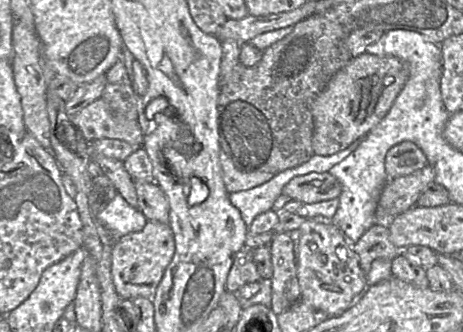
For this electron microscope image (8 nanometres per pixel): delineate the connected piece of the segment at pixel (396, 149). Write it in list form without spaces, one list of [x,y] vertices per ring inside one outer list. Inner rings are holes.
[[[410,141],[391,147],[385,156],[385,170],[389,179],[407,176],[427,164],[428,160],[424,152]]]

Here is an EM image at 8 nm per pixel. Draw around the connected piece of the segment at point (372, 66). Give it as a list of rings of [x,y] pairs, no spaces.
[[[363,53],[338,70],[312,104],[314,155],[331,156],[363,138],[388,113],[409,78],[409,66],[396,57]]]

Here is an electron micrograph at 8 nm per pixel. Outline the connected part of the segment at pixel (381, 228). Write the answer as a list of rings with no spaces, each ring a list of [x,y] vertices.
[[[388,224],[372,225],[355,243],[354,251],[359,256],[360,268],[365,274],[369,272],[374,260],[393,260],[402,252],[390,241]]]

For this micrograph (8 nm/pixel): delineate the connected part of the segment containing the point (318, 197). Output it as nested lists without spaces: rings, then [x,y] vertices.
[[[330,172],[308,173],[292,178],[282,189],[282,194],[303,204],[312,204],[338,198],[341,183]]]

